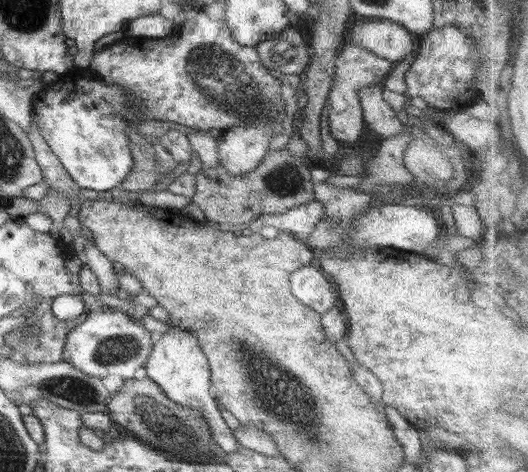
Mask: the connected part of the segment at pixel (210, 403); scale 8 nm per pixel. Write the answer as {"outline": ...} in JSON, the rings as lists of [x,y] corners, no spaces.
{"outline":[[[167,325],[164,335],[156,341],[144,367],[148,378],[160,386],[160,389],[174,403],[181,407],[195,409],[209,425],[209,432],[225,453],[235,452],[238,449],[238,440],[234,437],[233,430],[228,427],[220,416],[220,405],[211,394],[211,373],[209,363],[197,337],[178,326]]]}

